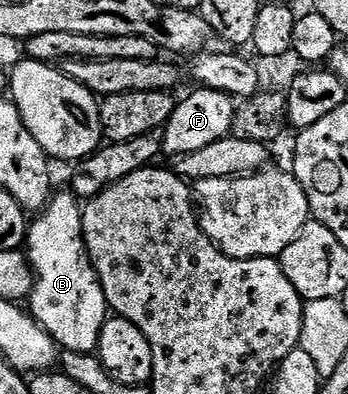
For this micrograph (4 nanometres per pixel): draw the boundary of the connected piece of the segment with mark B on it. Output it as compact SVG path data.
M71 193L59 194L35 215L36 222L34 218L28 228L26 255L35 274L30 313L57 347L69 354L95 355L100 345L100 333L110 317L110 307L84 245L81 203Z

